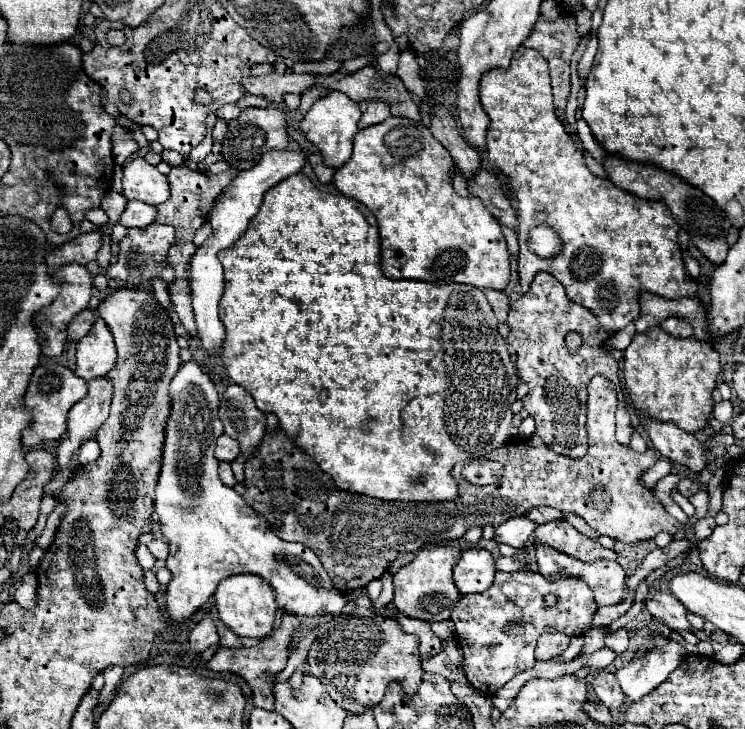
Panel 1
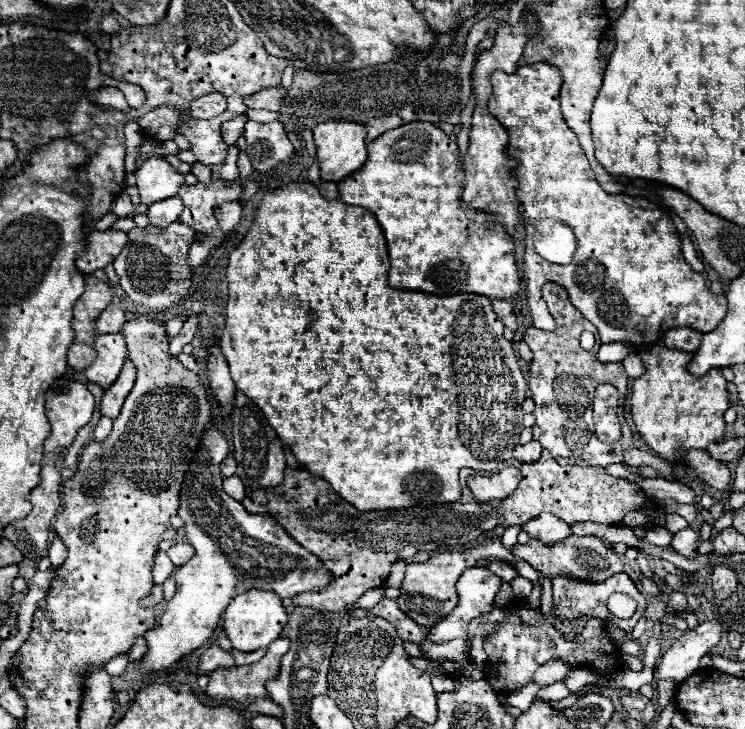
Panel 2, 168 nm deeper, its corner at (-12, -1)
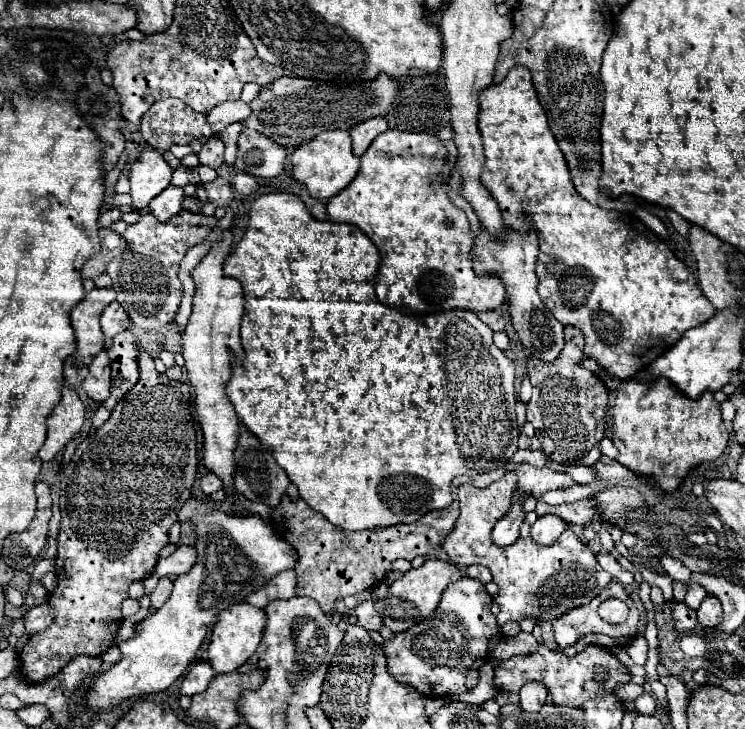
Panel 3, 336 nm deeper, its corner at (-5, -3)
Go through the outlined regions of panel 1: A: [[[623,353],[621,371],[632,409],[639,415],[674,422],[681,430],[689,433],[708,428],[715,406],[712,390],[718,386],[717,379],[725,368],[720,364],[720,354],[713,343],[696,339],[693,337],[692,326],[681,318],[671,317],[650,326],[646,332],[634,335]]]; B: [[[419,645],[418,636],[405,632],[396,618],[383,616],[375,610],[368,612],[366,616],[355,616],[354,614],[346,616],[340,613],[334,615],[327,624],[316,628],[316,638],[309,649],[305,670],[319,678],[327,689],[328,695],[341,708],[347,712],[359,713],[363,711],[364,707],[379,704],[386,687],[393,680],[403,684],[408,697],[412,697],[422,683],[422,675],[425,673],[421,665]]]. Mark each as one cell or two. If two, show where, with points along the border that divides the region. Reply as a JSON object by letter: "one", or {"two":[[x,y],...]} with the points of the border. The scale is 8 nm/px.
{"A":{"two":[[661,323],[673,335],[692,337]]},"B":"one"}

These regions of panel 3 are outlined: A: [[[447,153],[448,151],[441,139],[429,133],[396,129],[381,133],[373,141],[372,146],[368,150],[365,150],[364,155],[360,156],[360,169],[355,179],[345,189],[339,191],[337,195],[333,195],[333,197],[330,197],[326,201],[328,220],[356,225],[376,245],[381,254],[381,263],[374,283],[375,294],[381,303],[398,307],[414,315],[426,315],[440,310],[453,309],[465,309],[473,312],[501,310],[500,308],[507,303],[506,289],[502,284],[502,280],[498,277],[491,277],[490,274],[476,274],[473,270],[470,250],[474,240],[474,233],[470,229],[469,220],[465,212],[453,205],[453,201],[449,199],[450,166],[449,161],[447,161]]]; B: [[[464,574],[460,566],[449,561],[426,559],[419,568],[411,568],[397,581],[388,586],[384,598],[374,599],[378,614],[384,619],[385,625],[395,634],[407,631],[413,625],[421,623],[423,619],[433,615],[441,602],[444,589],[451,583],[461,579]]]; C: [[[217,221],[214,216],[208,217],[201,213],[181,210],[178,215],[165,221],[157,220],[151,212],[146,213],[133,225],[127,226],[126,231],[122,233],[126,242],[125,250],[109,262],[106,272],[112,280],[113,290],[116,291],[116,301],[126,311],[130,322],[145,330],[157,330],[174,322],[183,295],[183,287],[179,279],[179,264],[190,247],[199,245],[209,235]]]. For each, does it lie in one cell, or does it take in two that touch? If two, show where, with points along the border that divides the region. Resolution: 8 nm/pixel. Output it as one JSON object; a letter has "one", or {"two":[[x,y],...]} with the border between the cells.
{"A":"one","B":"one","C":"one"}

